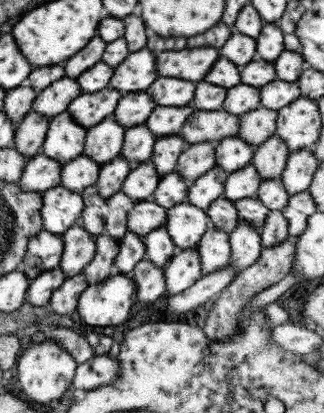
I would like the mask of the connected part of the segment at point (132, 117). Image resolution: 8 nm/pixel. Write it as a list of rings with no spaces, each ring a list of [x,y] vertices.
[[[144,92],[121,95],[112,117],[120,127],[128,129],[144,124],[155,106]]]

